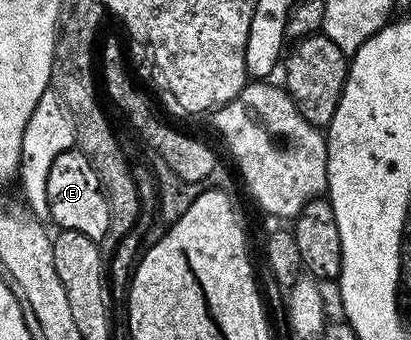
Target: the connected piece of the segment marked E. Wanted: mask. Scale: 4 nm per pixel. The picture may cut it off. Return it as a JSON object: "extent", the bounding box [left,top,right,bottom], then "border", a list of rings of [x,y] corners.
{"extent":[48,147,108,243],"border":[[[77,147],[65,149],[52,159],[52,167],[48,171],[48,211],[49,220],[55,221],[58,229],[80,231],[80,235],[88,235],[88,239],[99,243],[108,237],[108,199],[96,171],[92,171],[92,163],[88,163],[88,155],[81,153]]]}

